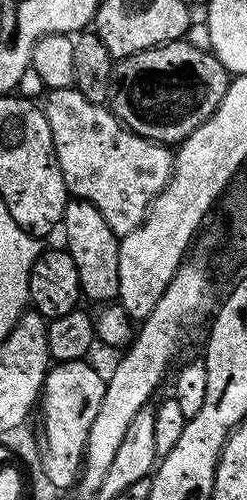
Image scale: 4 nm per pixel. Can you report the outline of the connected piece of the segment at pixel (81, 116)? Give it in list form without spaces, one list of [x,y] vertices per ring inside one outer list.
[[[75,86],[50,91],[44,99],[44,110],[48,117],[48,125],[52,129],[52,141],[67,192],[73,198],[96,205],[96,209],[104,213],[104,221],[108,221],[112,233],[120,237],[132,233],[146,220],[154,199],[166,188],[166,183],[174,171],[175,152],[165,143],[152,143],[135,131],[129,131],[114,116],[109,106],[88,101]]]

